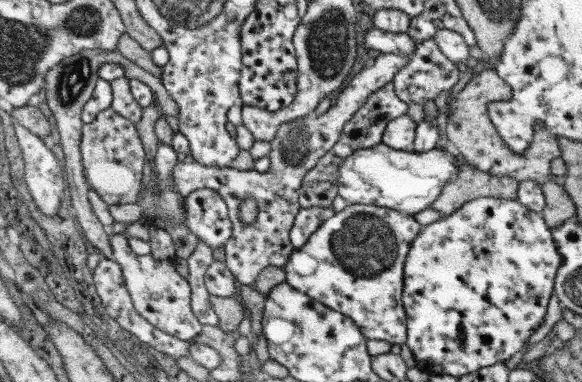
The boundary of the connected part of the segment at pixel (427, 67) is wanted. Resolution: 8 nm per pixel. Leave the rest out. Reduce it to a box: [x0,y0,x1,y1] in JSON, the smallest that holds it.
[392,39,462,104]

